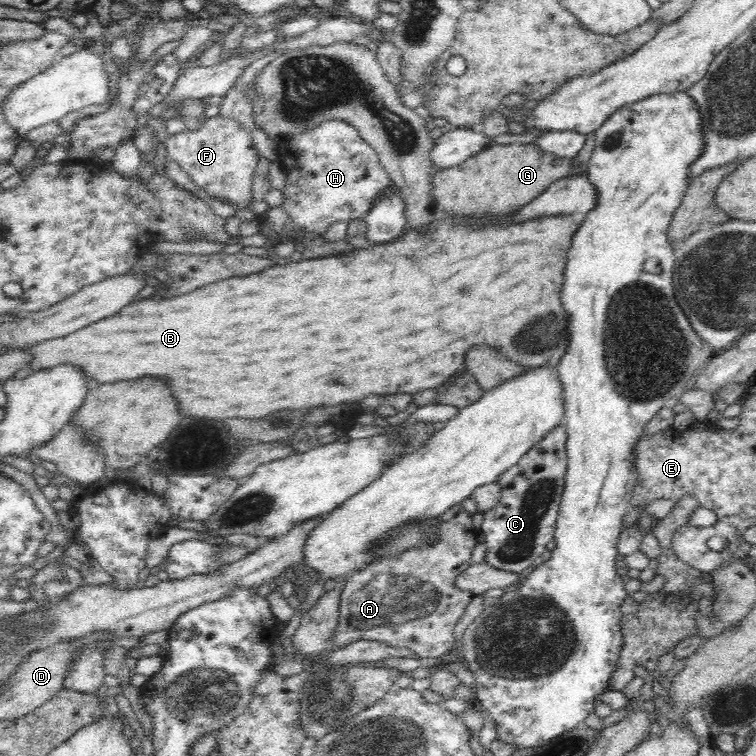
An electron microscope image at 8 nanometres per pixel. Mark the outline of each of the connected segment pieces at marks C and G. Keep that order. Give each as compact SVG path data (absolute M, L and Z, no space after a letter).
M563 423L550 430L516 466L511 466L496 480L502 487L502 496L494 508L483 513L480 529L484 532L486 565L520 574L533 568L534 560L553 540L567 471L566 443L567 427Z
M535 143L490 146L458 166L432 173L430 192L434 209L464 216L510 214L516 206L535 199L555 180L571 175L574 165L572 159L540 151Z

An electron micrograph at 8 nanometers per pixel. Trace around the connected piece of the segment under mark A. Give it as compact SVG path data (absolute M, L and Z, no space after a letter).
M461 504L451 506L441 517L436 538L422 546L400 552L394 558L372 562L370 566L354 572L345 583L339 603L338 626L334 630L332 643L344 647L359 641L378 641L396 649L407 649L422 658L439 658L455 650L454 628L472 602L474 594L454 587L454 578L473 565L471 554L476 546L479 530L472 525L472 515Z

